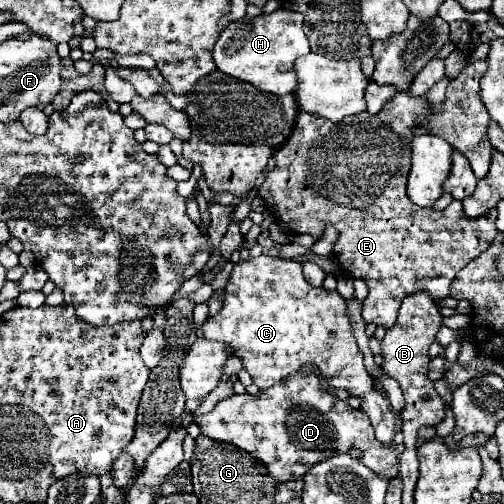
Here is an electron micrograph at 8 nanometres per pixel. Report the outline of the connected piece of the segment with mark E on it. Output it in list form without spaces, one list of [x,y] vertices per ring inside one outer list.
[[[398,92],[398,94],[382,108],[382,112],[378,112],[376,116],[372,116],[372,114],[368,114],[368,112],[360,112],[358,116],[348,116],[348,118],[344,118],[344,120],[338,122],[338,124],[334,124],[334,122],[330,122],[330,120],[326,120],[326,118],[320,118],[320,116],[310,116],[308,112],[300,112],[298,118],[296,118],[294,132],[292,132],[290,140],[286,140],[286,144],[282,144],[282,148],[276,148],[276,150],[274,150],[276,166],[274,166],[272,172],[268,172],[266,180],[262,182],[262,192],[260,192],[260,196],[266,200],[266,206],[276,214],[276,218],[282,220],[282,222],[284,222],[292,232],[296,232],[296,234],[310,234],[310,236],[314,236],[314,238],[320,238],[322,232],[324,232],[324,228],[326,228],[326,224],[334,224],[334,226],[336,226],[336,230],[338,230],[338,234],[340,234],[340,236],[338,236],[338,242],[336,242],[336,246],[334,246],[334,256],[336,256],[336,260],[338,260],[340,266],[342,266],[344,270],[348,270],[354,278],[356,278],[356,276],[362,278],[362,280],[366,282],[368,290],[370,290],[368,296],[366,296],[366,300],[362,302],[362,318],[364,318],[366,322],[374,322],[374,324],[380,324],[380,326],[384,326],[384,328],[390,328],[390,326],[394,324],[402,300],[404,300],[406,296],[418,292],[418,290],[428,292],[434,300],[448,298],[448,296],[450,296],[450,284],[452,284],[452,280],[454,280],[454,274],[458,274],[472,258],[476,258],[478,254],[482,254],[482,252],[490,246],[490,242],[494,240],[494,236],[496,236],[496,232],[498,232],[498,230],[496,230],[496,210],[492,210],[492,212],[488,212],[486,216],[480,216],[480,218],[476,218],[476,220],[470,220],[470,218],[464,216],[464,212],[462,212],[462,202],[458,202],[458,200],[452,200],[452,204],[450,204],[446,210],[442,210],[442,212],[438,212],[438,210],[434,210],[434,208],[418,208],[416,204],[412,204],[412,202],[408,200],[408,196],[406,196],[406,176],[408,176],[408,170],[410,170],[410,142],[412,142],[412,136],[414,136],[414,134],[412,134],[412,128],[416,126],[418,120],[422,120],[422,116],[428,116],[426,98],[412,98],[412,96],[408,96],[406,92]]]

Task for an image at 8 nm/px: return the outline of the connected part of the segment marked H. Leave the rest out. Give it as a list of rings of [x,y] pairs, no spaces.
[[[278,8],[272,14],[262,14],[258,18],[242,18],[228,24],[214,44],[212,58],[220,72],[234,76],[238,80],[250,82],[262,92],[274,92],[278,96],[292,94],[296,88],[296,72],[294,60],[302,54],[308,54],[308,38],[304,34],[304,16],[298,12],[290,12]]]

